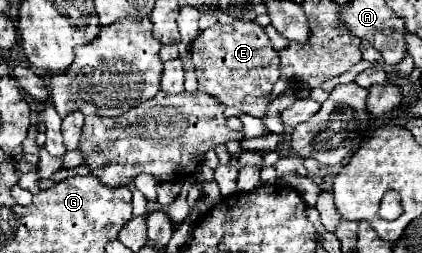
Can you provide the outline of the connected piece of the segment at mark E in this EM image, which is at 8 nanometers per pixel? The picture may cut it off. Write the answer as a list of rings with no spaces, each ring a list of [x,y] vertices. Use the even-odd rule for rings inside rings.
[[[236,20],[232,24],[220,24],[206,28],[192,42],[192,62],[198,78],[198,90],[214,96],[228,114],[250,114],[256,118],[266,116],[268,96],[272,86],[280,78],[278,56],[272,48],[264,28],[256,22]]]

